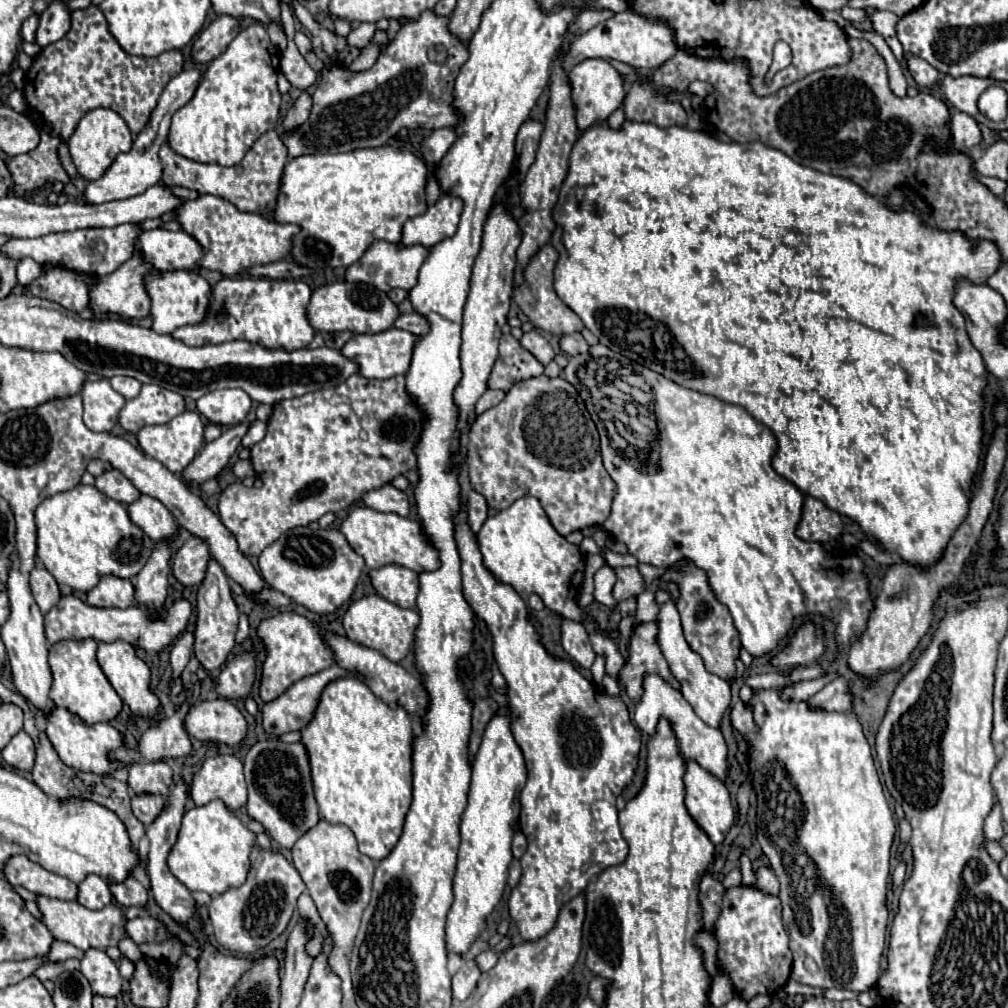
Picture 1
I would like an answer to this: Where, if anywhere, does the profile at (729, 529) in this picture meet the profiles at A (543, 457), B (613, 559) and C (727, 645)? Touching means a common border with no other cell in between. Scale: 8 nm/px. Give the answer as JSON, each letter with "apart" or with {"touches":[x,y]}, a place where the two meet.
{"A":{"touches":[614,495]},"B":{"touches":[634,556]},"C":{"touches":[713,593]}}

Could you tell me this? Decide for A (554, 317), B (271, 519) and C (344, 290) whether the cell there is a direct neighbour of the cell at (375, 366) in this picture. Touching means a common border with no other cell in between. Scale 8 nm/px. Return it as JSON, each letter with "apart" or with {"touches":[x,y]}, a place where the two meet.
{"A":"apart","B":{"touches":[379,378]},"C":{"touches":[373,332]}}

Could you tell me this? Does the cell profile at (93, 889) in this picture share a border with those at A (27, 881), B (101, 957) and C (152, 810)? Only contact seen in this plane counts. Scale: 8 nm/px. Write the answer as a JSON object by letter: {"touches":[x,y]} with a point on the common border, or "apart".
{"A":{"touches":[77,891]},"B":"apart","C":"apart"}

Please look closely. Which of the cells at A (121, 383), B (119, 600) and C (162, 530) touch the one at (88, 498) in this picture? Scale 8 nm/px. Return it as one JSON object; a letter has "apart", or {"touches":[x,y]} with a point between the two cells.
{"A":"apart","B":{"touches":[112,576]},"C":{"touches":[138,526]}}

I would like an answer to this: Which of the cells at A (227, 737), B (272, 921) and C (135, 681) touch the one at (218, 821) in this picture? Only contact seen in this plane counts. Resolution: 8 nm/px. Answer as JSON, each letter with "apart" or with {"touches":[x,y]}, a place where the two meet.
{"A":"apart","B":{"touches":[245,878]},"C":"apart"}

